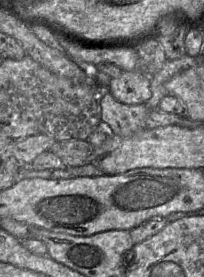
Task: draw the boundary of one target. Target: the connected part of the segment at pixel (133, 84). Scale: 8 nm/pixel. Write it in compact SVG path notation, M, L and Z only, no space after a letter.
M123 71L119 77L110 80L107 90L121 103L128 105L145 104L152 95L150 81L150 78L141 72Z

